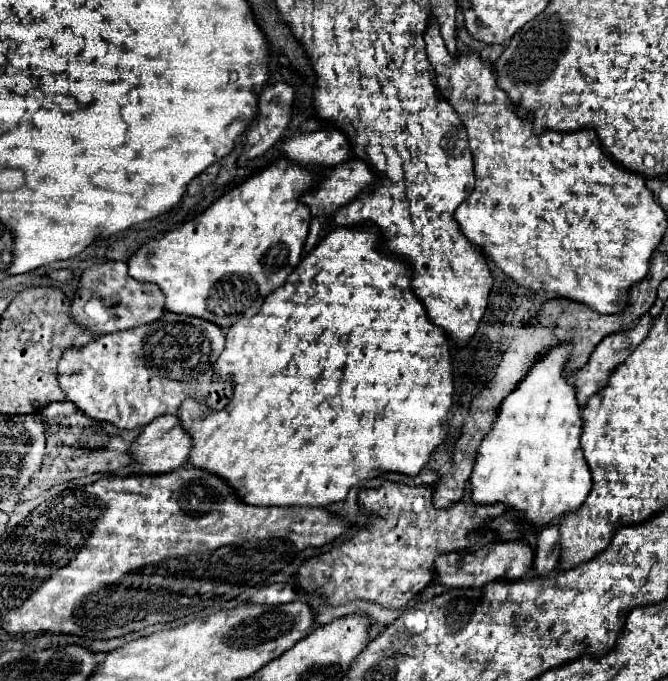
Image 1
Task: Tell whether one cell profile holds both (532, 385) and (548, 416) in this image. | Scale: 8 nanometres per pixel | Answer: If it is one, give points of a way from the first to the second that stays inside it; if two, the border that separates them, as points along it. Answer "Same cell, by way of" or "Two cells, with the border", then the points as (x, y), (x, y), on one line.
Same cell, by way of (556, 399)

